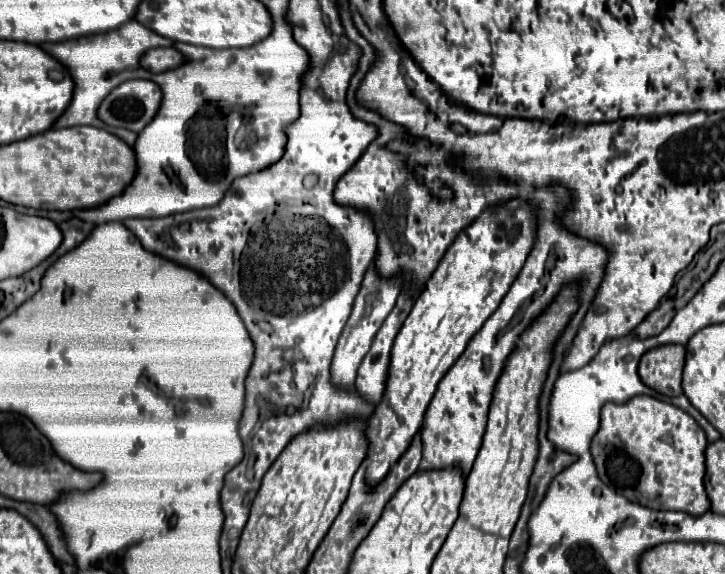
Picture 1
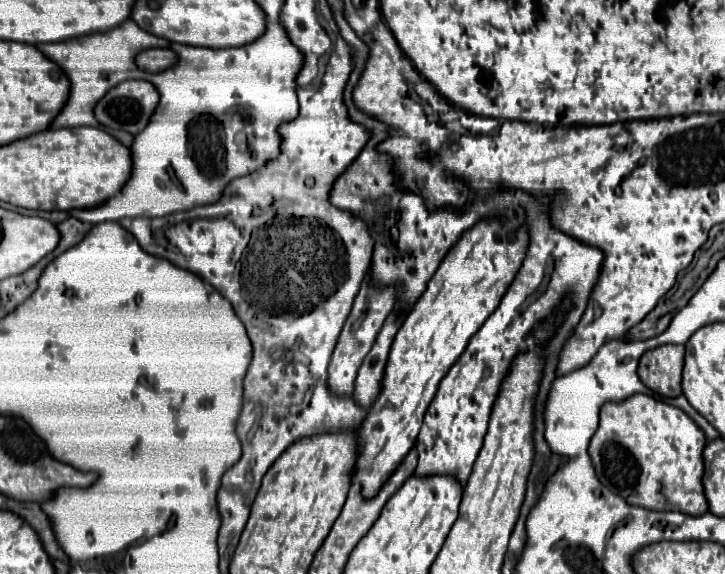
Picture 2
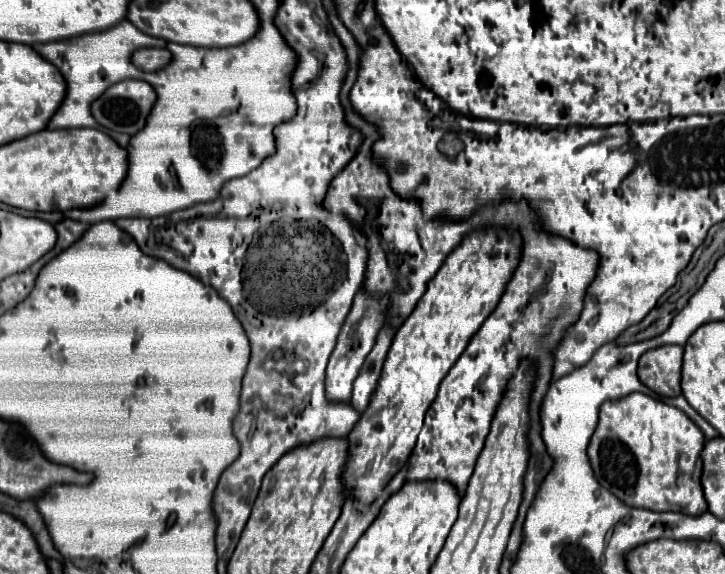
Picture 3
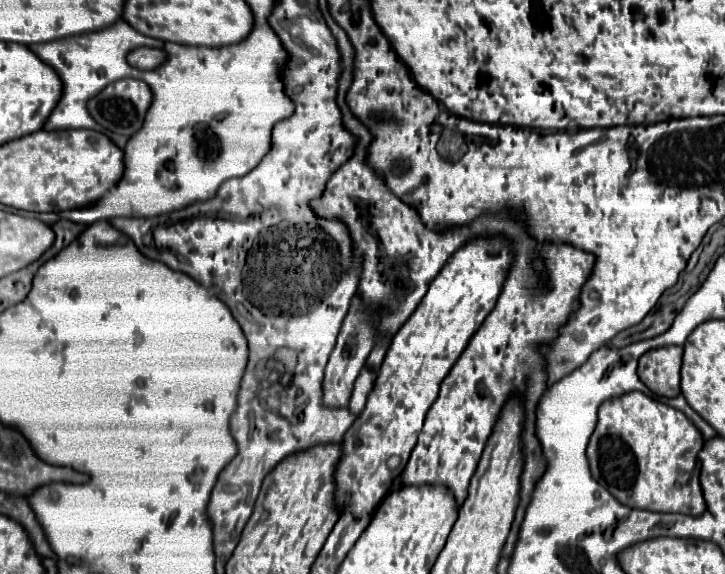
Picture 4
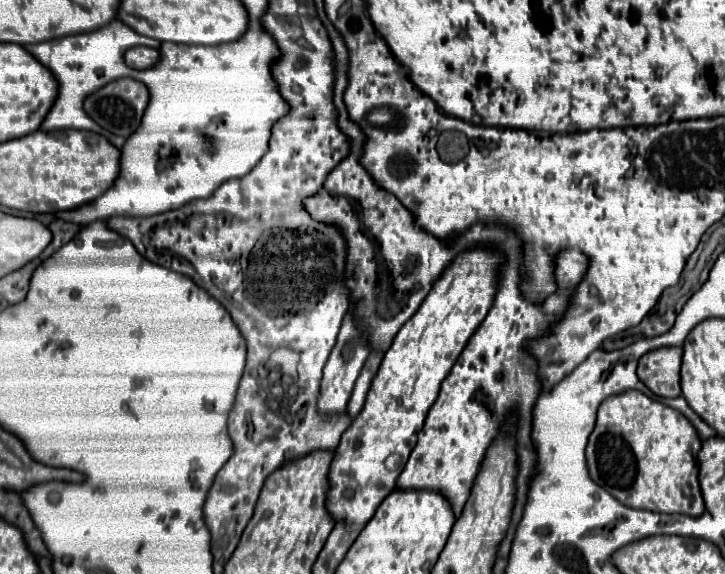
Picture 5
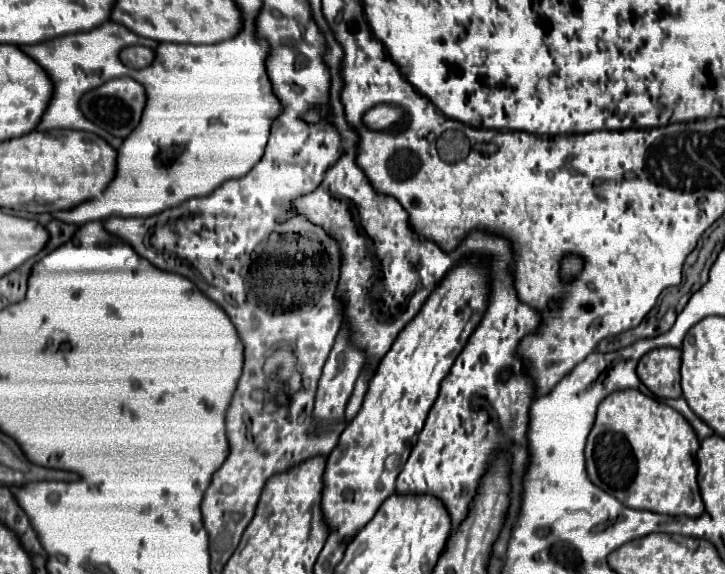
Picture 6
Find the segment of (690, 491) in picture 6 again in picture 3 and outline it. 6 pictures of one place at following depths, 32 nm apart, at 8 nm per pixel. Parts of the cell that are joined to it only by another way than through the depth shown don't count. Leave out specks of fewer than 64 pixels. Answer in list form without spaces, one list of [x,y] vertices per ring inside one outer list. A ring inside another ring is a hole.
[[[632,394],[620,400],[608,400],[600,406],[600,422],[590,438],[588,458],[592,462],[596,480],[624,500],[628,506],[648,508],[656,512],[672,510],[690,516],[700,516],[708,510],[706,498],[702,494],[702,460],[700,452],[706,444],[704,434],[696,424],[678,408],[664,404],[648,394]]]

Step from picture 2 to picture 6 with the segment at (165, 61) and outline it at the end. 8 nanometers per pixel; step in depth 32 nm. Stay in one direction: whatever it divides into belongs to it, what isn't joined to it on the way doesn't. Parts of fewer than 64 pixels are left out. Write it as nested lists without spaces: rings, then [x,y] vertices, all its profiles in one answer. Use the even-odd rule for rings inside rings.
[[[130,46],[130,48],[122,50],[120,58],[128,68],[146,68],[154,62],[156,52],[146,46]]]

